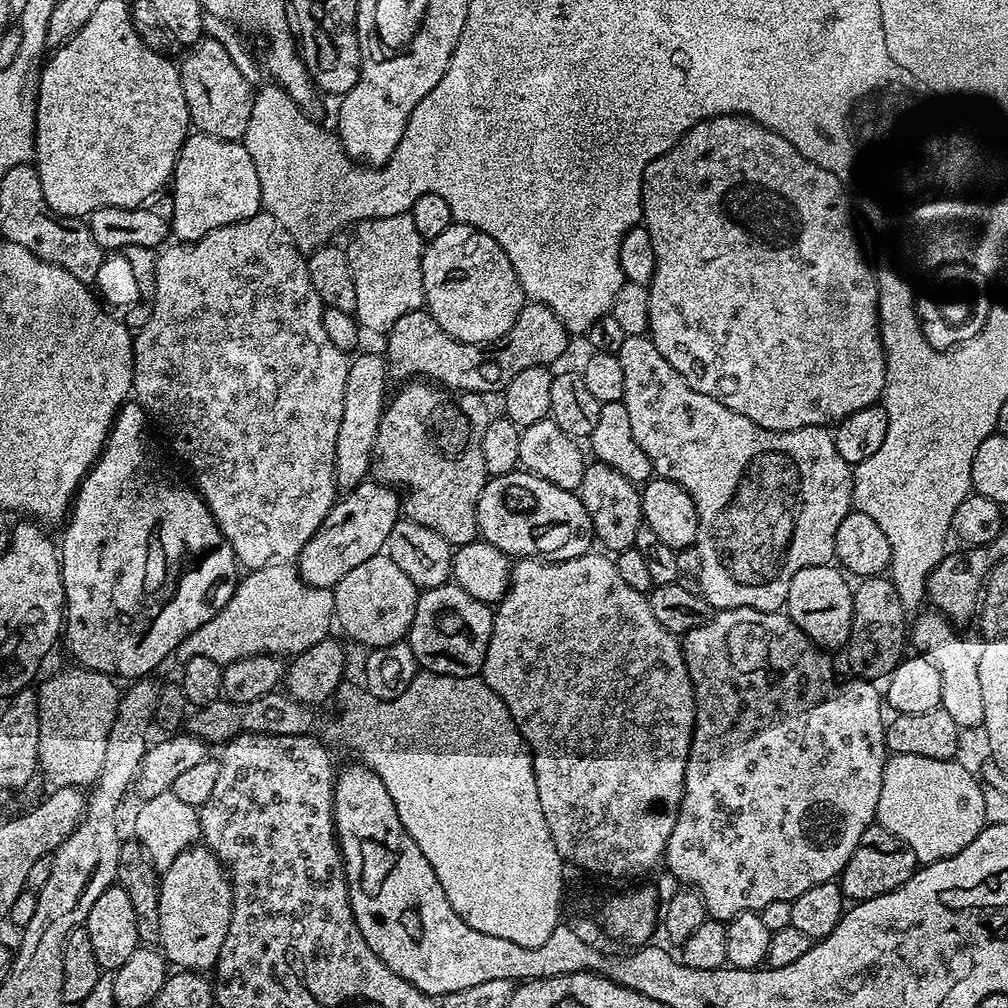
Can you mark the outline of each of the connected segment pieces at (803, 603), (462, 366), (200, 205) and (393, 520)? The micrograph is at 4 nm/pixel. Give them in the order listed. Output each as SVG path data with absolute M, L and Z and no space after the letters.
M826 563L798 570L794 582L790 582L786 614L821 650L843 649L850 638L854 588L851 583L848 585L847 579L849 577L839 567Z
M525 303L514 326L501 340L495 344L467 344L455 340L427 310L408 313L398 318L394 326L386 333L388 352L386 351L386 367L393 377L400 382L408 382L419 378L431 382L441 388L453 392L488 392L503 393L510 382L514 382L514 374L522 374L522 370L530 370L530 366L552 366L555 360L564 356L568 348L570 333L566 326L545 304Z
M189 135L176 160L171 188L170 232L180 242L200 240L210 234L210 230L255 216L262 208L262 186L258 182L258 170L254 170L254 158L250 158L243 143L234 140Z
M369 478L351 492L343 493L326 514L322 526L318 526L318 530L312 535L310 542L306 542L306 546L300 552L298 571L301 578L312 588L335 589L336 584L342 582L342 578L346 578L346 574L350 574L350 570L354 570L354 566L362 566L362 562L366 562L366 558L374 558L385 551L390 538L390 530L401 518L401 493L395 488L389 488L386 484L378 484Z

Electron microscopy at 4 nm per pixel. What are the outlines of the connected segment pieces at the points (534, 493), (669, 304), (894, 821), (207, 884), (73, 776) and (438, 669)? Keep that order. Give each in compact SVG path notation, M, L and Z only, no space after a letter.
M523 470L491 477L485 483L478 498L478 526L483 540L498 546L498 550L510 558L535 558L549 562L569 560L589 555L591 548L588 547L594 544L590 514L586 514L586 506L582 506L579 495L570 490L562 490L560 486L554 486L554 482L546 482L546 478L538 478L532 472Z
M714 116L695 124L666 155L654 158L654 162L646 166L642 194L642 227L650 234L650 242L654 242L656 263L654 278L648 285L650 326L647 335L651 336L654 346L658 346L658 354L662 354L662 358L666 358L666 362L670 362L670 366L674 366L698 394L706 394L722 402L722 406L750 418L750 422L775 432L832 426L883 397L886 358L880 337L874 268L864 261L864 252L856 241L849 193L830 170L822 170L822 166L810 162L810 158L790 146L782 134L774 134L774 130L762 127L749 116Z
M895 754L889 755L888 761L884 764L884 773L882 774L882 794L878 794L878 810L876 811L875 823L879 827L884 828L890 834L898 837L905 846L911 850L921 865L933 864L939 860L950 858L954 854L958 854L966 846L970 846L970 842L974 842L974 838L978 838L978 834L986 827L983 812L983 787L979 779L976 780L963 768L962 765L956 764L955 759L939 760L938 758L922 758L918 754Z
M193 846L174 859L173 865L160 876L160 897L158 898L158 923L162 925L159 947L173 965L184 970L208 970L220 956L222 942L232 921L232 882L220 859L203 846Z
M61 670L47 677L44 685L39 685L40 698L40 767L53 789L80 788L95 784L102 770L102 757L106 755L106 738L116 717L121 693L116 692L113 677L103 676L100 672Z
M455 582L425 588L416 597L414 622L406 642L414 650L417 665L439 676L480 676L492 637L494 612L489 605L466 594Z

